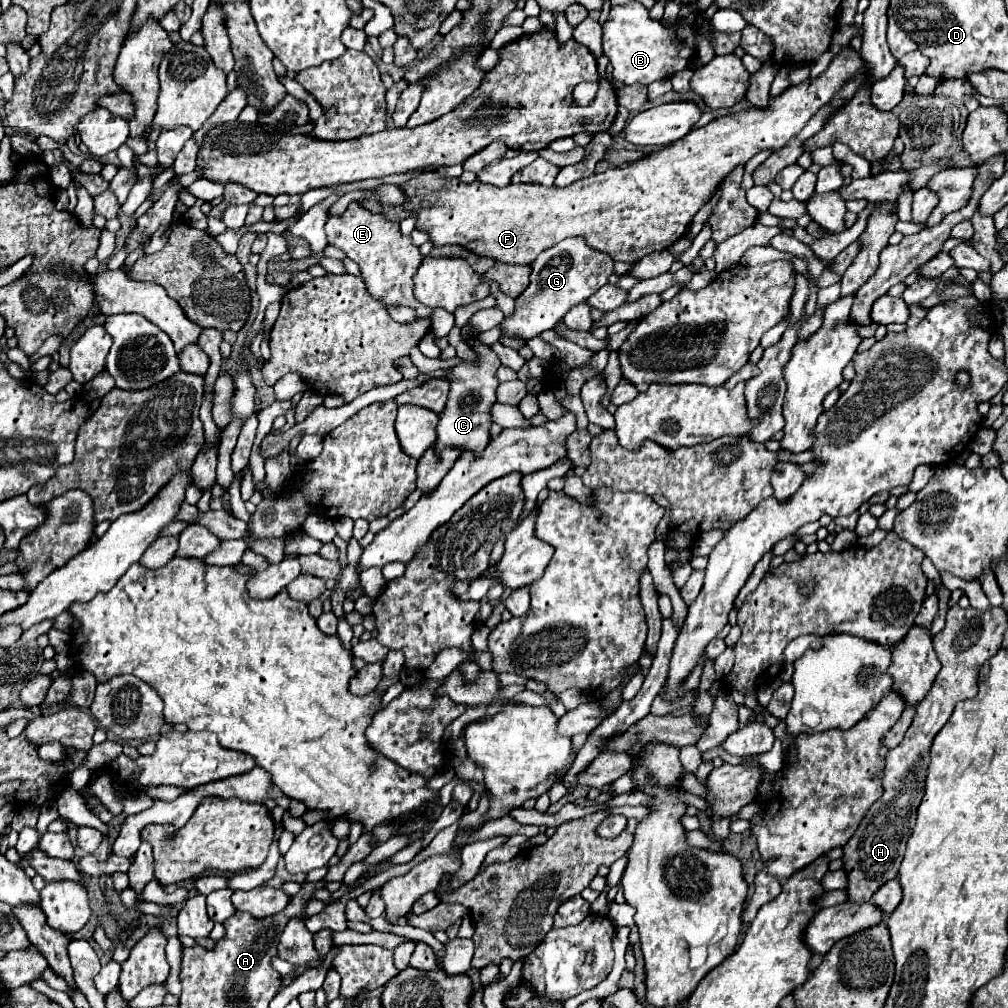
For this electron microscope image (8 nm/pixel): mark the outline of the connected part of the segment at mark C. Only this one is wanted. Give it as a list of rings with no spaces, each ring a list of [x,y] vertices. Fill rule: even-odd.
[[[479,332],[469,338],[469,344],[475,350],[477,360],[475,362],[463,360],[459,366],[449,368],[449,374],[447,374],[447,382],[451,390],[447,396],[447,404],[443,412],[439,414],[439,422],[437,422],[437,442],[435,442],[437,454],[441,454],[445,448],[457,448],[459,452],[471,452],[479,456],[487,448],[491,438],[489,436],[489,428],[493,424],[491,406],[497,402],[495,392],[499,386],[495,372],[501,366],[501,362],[497,354],[479,340]]]

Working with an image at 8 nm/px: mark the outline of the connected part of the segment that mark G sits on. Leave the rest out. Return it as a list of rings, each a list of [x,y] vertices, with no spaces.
[[[575,236],[565,238],[559,244],[541,252],[531,268],[533,272],[529,288],[521,294],[521,298],[515,300],[513,316],[505,318],[499,324],[501,330],[509,336],[533,338],[539,336],[543,330],[553,328],[565,316],[565,312],[569,312],[571,306],[587,300],[603,284],[607,284],[609,276],[615,270],[615,260],[609,254],[587,246],[583,236]]]

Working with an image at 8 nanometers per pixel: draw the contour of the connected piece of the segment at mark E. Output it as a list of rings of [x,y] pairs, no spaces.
[[[351,202],[341,216],[329,216],[325,234],[329,244],[341,248],[353,262],[357,262],[369,296],[385,304],[385,308],[411,306],[417,310],[417,318],[431,318],[431,308],[425,308],[413,296],[413,272],[417,272],[423,256],[411,236],[401,232],[399,224],[399,220],[391,220],[385,214],[373,214],[361,204]]]

